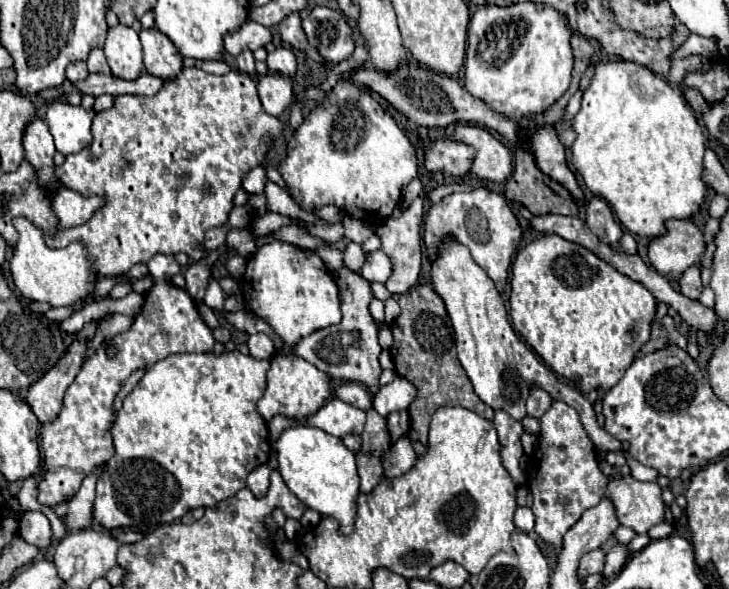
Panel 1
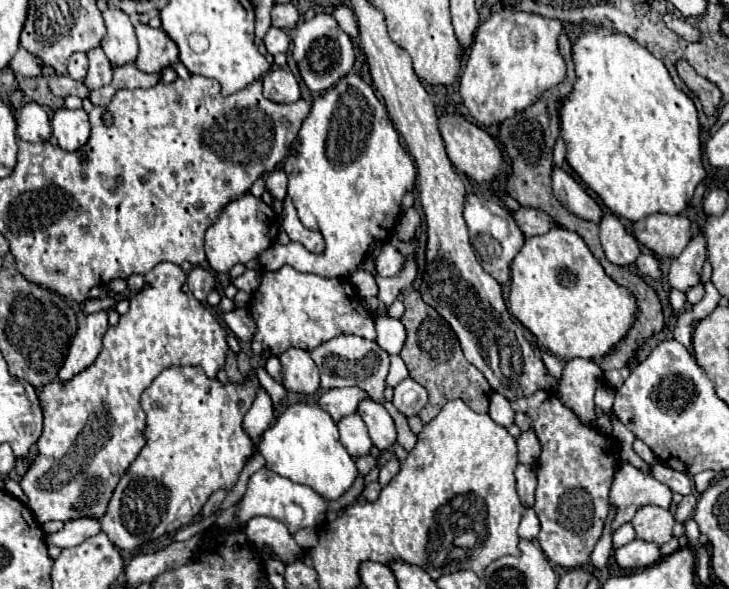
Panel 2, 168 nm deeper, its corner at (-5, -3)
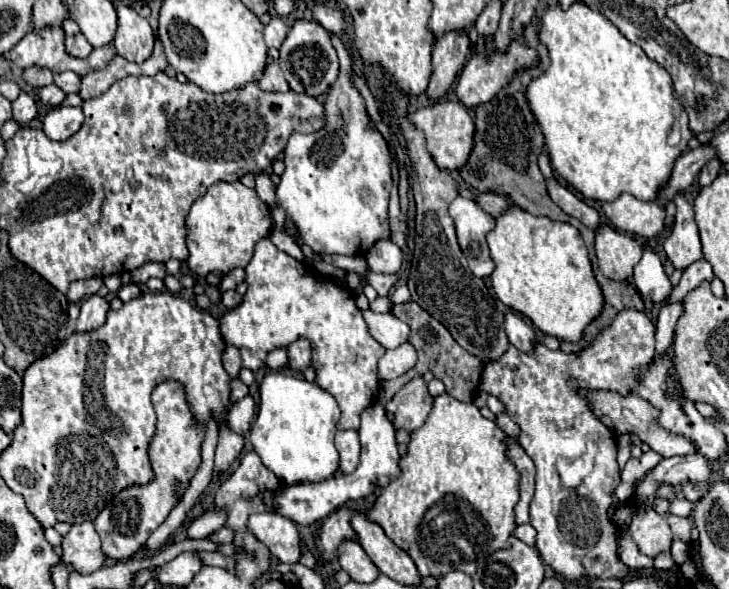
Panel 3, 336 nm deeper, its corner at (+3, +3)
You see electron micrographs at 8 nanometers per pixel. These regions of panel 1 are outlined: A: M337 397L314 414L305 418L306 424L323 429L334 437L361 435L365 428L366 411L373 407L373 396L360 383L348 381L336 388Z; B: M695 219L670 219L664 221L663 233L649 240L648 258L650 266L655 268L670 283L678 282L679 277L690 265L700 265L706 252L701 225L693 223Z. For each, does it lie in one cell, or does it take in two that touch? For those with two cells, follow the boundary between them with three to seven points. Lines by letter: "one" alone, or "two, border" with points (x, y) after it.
A: two, border (336, 398), (340, 398), (365, 412)
B: one

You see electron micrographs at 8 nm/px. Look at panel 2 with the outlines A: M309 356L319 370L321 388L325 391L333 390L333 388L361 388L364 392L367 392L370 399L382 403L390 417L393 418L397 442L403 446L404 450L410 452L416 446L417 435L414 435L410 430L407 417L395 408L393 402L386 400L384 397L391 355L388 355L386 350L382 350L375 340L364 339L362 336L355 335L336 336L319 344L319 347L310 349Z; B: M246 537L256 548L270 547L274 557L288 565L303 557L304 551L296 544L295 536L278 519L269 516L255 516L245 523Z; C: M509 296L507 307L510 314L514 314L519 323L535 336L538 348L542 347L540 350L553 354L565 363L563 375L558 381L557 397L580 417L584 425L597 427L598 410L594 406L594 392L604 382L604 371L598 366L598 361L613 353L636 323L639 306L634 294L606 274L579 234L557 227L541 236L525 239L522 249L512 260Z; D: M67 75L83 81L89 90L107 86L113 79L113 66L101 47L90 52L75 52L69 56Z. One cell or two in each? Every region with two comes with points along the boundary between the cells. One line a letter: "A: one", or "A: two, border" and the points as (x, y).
A: one
B: one
C: two, border (565, 363), (576, 356), (592, 359), (597, 363)
D: two, border (87, 53), (88, 67), (85, 78), (82, 80)

